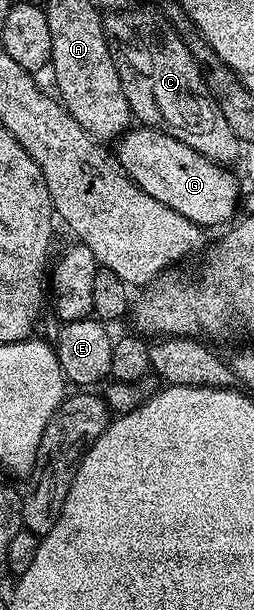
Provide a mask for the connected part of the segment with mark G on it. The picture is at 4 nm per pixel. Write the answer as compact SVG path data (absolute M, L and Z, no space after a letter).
M150 126L131 127L117 141L116 147L118 167L134 181L136 187L144 190L144 194L156 198L156 202L164 202L164 206L176 210L176 214L184 214L184 218L206 230L213 224L229 225L235 219L238 180L230 173L229 167L215 164L175 136Z

